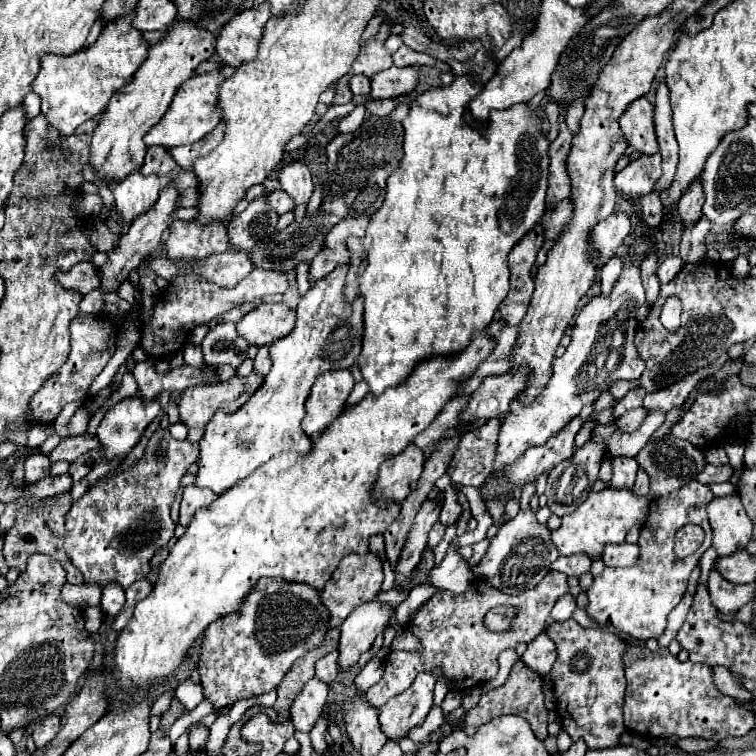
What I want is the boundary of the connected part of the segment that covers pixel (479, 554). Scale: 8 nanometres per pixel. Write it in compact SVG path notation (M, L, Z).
M484 538L480 542L473 545L473 555L467 560L467 564L470 568L476 565L485 555L489 546L490 540Z

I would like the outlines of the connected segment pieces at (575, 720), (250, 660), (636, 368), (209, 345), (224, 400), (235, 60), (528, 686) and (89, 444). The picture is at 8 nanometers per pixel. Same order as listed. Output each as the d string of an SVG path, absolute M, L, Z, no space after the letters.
M567 619L563 623L553 621L543 633L551 637L557 647L557 659L549 679L555 693L555 711L563 729L573 741L583 739L589 749L607 749L617 745L621 733L625 731L623 655L629 649L629 643L607 629L581 627L575 619Z
M285 579L257 581L253 593L249 593L245 605L241 605L237 613L221 617L221 621L215 621L205 631L205 639L201 643L201 659L199 659L199 675L201 675L205 697L215 707L223 707L235 703L237 699L253 697L277 689L277 685L291 669L291 665L311 649L319 647L327 631L329 631L329 609L323 605L317 589L305 583L295 583Z
M631 261L619 275L619 279L613 283L613 289L609 295L593 295L585 307L579 309L577 317L575 317L575 325L573 325L573 333L571 333L571 343L565 349L565 353L561 357L557 357L553 361L553 375L549 379L549 383L545 385L545 389L529 403L529 405L517 405L513 399L513 405L509 405L509 413L505 415L503 423L501 423L501 431L499 431L499 445L497 445L497 465L495 469L507 465L509 461L515 461L517 457L521 457L525 453L525 449L533 447L533 445L545 445L549 437L553 437L557 431L561 431L573 417L579 415L579 411L585 405L591 405L603 391L607 391L615 381L619 379L627 379L633 381L637 377L641 377L643 369L645 369L645 361L641 361L637 347L633 343L635 339L635 331L639 327L635 313L637 309L645 303L645 291L641 285L641 263L639 261Z
M233 323L217 325L207 333L207 337L201 343L203 357L209 367L221 367L221 365L239 367L243 363L241 357L247 355L247 347L249 345L241 341L241 337L237 337Z
M251 373L245 379L231 377L225 383L185 389L179 397L179 421L187 429L203 429L207 421L217 413L217 409L223 413L235 413L241 409L261 383L263 377Z
M259 5L259 9L249 9L225 23L215 45L215 53L223 65L239 67L253 61L259 51L265 23L271 19L269 5Z
M517 661L511 669L511 675L507 679L505 685L493 689L493 691L487 691L481 695L481 701L477 703L475 709L471 709L469 713L463 715L463 721L465 721L465 729L467 733L475 733L479 725L491 721L493 717L499 717L499 715L519 715L519 717L525 717L535 733L537 739L545 739L547 737L547 709L545 709L545 693L543 693L543 677L539 673L533 673L531 669L525 667L523 661Z
M81 433L81 435L63 439L51 453L47 453L47 457L51 463L57 463L57 461L73 463L79 455L83 455L87 451L97 451L97 449L99 449L97 437L89 437L87 433Z

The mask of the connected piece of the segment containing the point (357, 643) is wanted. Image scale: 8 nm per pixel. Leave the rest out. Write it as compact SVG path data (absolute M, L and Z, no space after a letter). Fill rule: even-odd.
M377 599L359 605L341 625L339 641L339 667L347 669L357 663L359 655L369 651L375 637L383 633L389 619L393 617L395 607L381 603Z

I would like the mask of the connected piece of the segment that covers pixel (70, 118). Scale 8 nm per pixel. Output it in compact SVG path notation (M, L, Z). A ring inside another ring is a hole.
M129 13L129 15L125 15L125 17L119 17L115 23L109 23L109 25L101 31L101 35L97 37L97 41L95 41L89 49L85 49L85 51L81 51L81 53L73 53L73 55L69 55L69 57L45 55L45 57L41 59L41 71L39 71L39 75L37 75L37 79L33 81L31 87L33 87L33 93L37 93L37 95L41 97L41 113L47 117L49 127L51 127L51 129L57 129L61 137L71 135L83 121L87 121L87 119L91 119L91 117L103 113L103 109L105 109L109 97L111 97L117 89L129 85L129 83L133 81L135 71L137 71L137 69L141 67L141 63L145 61L149 47L145 45L145 41L141 41L141 31L133 29L131 19L133 19L133 13Z

